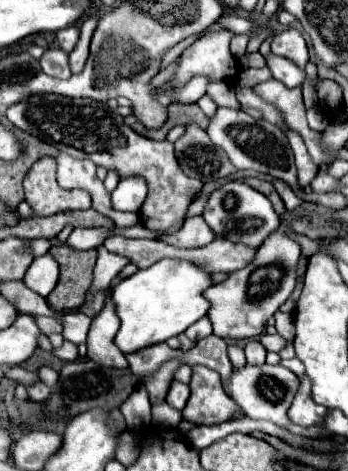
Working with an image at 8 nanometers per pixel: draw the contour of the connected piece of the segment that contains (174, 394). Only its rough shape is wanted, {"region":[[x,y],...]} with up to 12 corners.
{"region":[[174,380],[166,402],[176,410],[186,406],[188,384]]}

